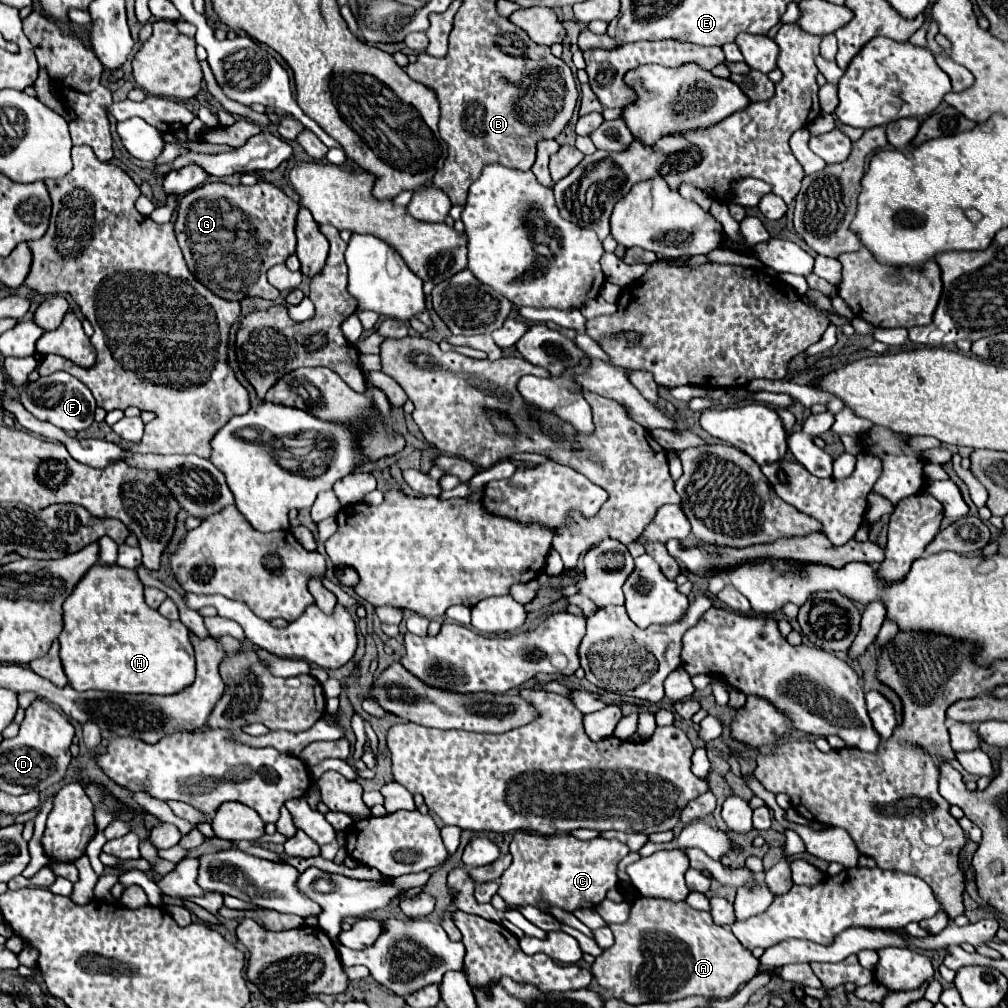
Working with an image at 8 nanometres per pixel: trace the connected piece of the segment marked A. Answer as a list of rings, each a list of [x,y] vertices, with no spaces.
[[[639,898],[631,906],[627,922],[609,928],[613,930],[615,944],[595,958],[591,974],[605,992],[627,1004],[673,1002],[687,996],[731,998],[759,970],[759,960],[731,930],[715,926],[709,912],[699,912],[685,902]]]

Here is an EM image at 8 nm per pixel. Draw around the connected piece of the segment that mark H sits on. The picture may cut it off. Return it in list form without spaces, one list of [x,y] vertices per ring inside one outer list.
[[[95,564],[77,582],[63,602],[63,632],[59,634],[61,662],[69,686],[75,690],[103,690],[119,694],[173,694],[195,680],[195,656],[189,630],[181,622],[171,622],[151,610],[143,600],[143,584],[135,570]]]

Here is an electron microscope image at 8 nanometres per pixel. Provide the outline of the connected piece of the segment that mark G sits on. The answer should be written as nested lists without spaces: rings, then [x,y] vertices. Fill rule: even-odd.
[[[259,180],[253,186],[205,184],[181,196],[175,220],[175,236],[193,276],[219,298],[239,302],[247,296],[261,296],[267,300],[275,300],[279,296],[279,290],[269,284],[267,270],[275,264],[283,264],[295,252],[297,214],[299,204],[287,198],[283,190],[265,180]],[[263,240],[269,240],[271,246],[263,248]]]

